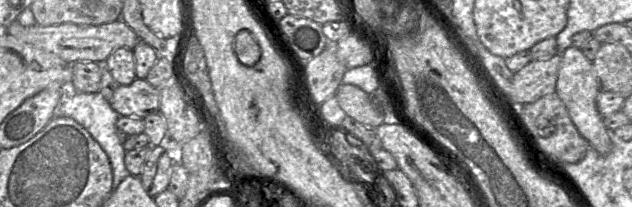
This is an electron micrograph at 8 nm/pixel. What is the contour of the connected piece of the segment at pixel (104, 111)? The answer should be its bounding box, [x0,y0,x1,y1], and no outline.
[55,92,131,190]

